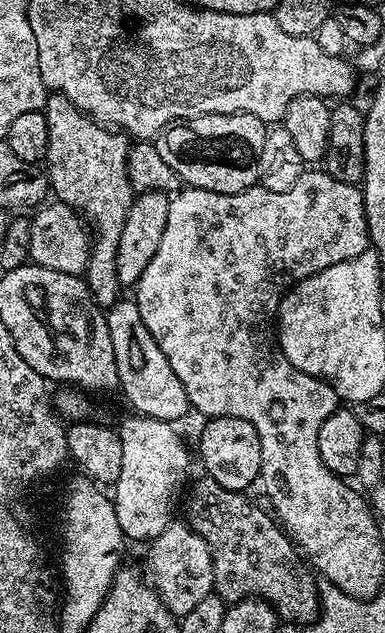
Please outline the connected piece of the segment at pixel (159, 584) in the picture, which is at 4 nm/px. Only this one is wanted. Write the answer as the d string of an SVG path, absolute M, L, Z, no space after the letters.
M172 521L162 532L162 536L152 539L147 550L146 574L150 585L172 614L183 616L186 612L191 612L200 601L206 600L208 594L213 593L214 564L210 548L186 521Z

